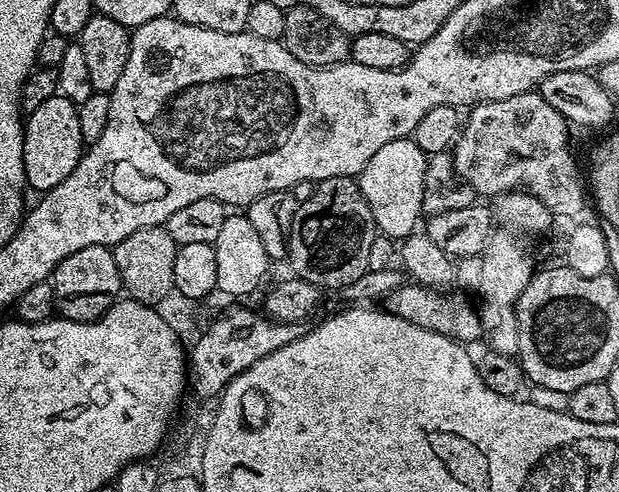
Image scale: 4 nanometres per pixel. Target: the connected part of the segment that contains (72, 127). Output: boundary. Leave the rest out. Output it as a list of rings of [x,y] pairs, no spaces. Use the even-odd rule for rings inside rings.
[[[51,97],[26,118],[23,130],[23,166],[30,188],[46,191],[57,187],[57,183],[61,183],[61,179],[65,179],[73,171],[73,167],[77,167],[84,152],[79,110],[76,102],[68,97]]]

